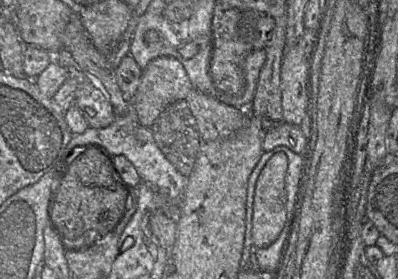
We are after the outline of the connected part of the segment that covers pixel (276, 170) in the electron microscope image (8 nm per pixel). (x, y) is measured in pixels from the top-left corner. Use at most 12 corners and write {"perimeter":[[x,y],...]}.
{"perimeter":[[275,154],[254,195],[252,241],[266,248],[285,227],[288,160]]}

